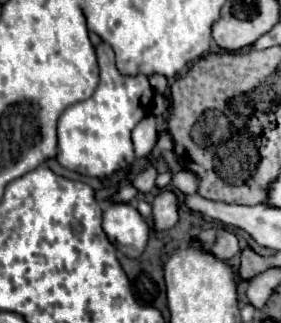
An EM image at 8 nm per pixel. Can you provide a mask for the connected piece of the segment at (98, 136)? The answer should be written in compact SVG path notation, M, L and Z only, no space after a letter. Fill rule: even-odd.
M108 43L96 47L100 83L94 95L86 101L74 103L58 121L58 163L70 171L88 177L108 177L118 169L128 167L134 157L132 129L140 119L150 115L154 107L154 89L144 75L126 77L116 69L114 51Z

